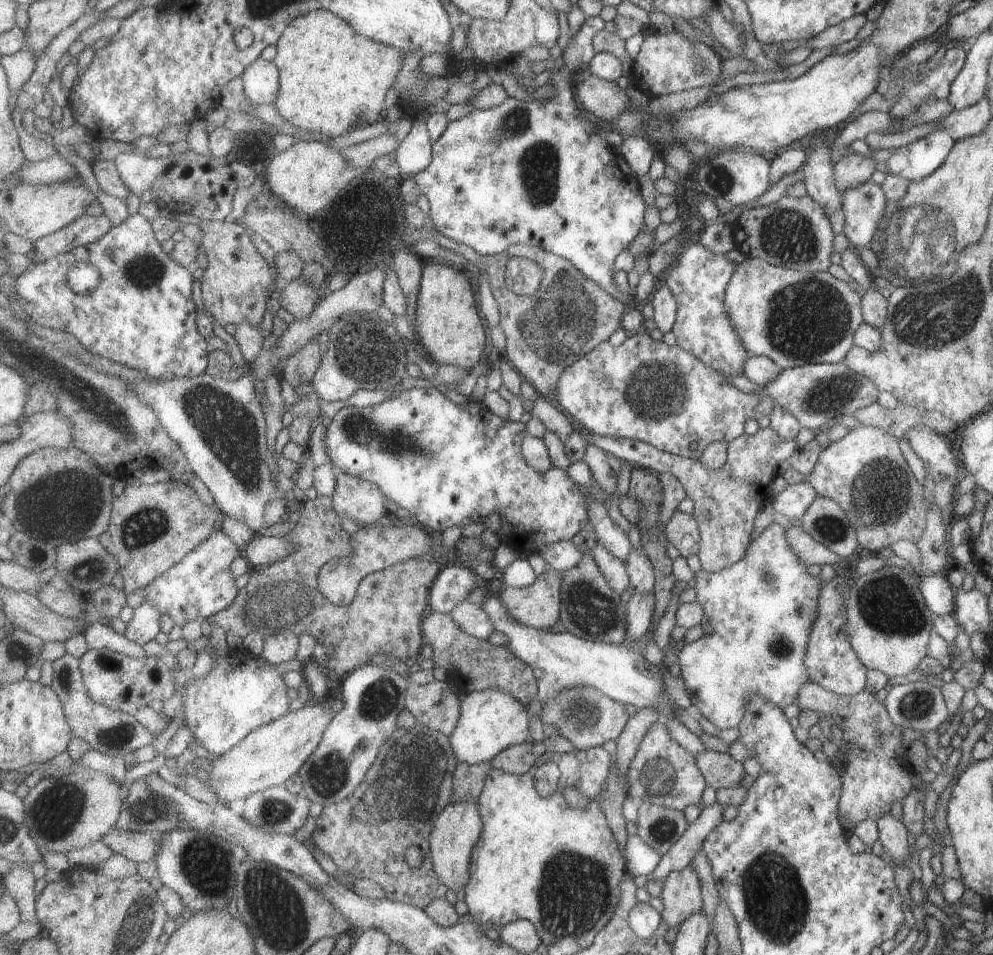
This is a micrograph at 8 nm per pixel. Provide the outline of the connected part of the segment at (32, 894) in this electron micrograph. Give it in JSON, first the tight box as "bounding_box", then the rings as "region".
{"bounding_box":[2,865,37,923],"region":[[[17,865],[2,877],[6,892],[13,895],[19,904],[21,923],[37,922],[37,876],[31,872],[28,865]]]}

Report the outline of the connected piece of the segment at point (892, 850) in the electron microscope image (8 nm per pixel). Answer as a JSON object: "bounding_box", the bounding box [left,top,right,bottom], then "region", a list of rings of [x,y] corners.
{"bounding_box":[875,812,910,866],"region":[[[889,812],[879,816],[875,821],[882,850],[891,856],[893,865],[902,866],[910,856],[905,825]]]}

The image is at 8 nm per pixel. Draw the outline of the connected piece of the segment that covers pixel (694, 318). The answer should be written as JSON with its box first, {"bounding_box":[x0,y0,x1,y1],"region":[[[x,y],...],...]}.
{"bounding_box":[662,241,750,378],"region":[[[699,241],[686,242],[681,246],[677,260],[662,275],[664,286],[671,291],[676,302],[675,320],[670,328],[676,345],[727,378],[741,374],[745,360],[750,356],[741,346],[737,334],[731,330],[731,320],[723,308],[725,286],[735,266],[724,254],[705,250]]]}

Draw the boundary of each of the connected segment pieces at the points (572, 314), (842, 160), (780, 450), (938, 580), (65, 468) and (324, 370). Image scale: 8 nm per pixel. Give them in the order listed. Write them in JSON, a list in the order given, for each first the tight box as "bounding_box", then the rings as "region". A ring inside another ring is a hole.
[{"bounding_box":[401,216,626,399],"region":[[[430,216],[423,228],[408,225],[401,240],[404,244],[429,240],[462,254],[466,260],[472,259],[481,266],[481,270],[490,278],[490,289],[498,304],[501,316],[499,324],[506,336],[503,352],[539,395],[557,399],[557,384],[565,368],[577,362],[591,348],[607,341],[611,332],[617,330],[621,324],[621,314],[626,307],[622,302],[609,296],[599,284],[589,280],[575,264],[541,246],[537,248],[529,244],[513,244],[502,255],[480,258],[471,246],[457,242],[439,231]],[[513,256],[533,259],[545,268],[545,276],[535,296],[518,295],[507,288],[505,270],[509,258]]]},{"bounding_box":[834,147,878,193],"region":[[[870,147],[869,150],[869,156],[849,153],[840,157],[834,164],[834,184],[839,193],[845,188],[853,188],[870,180],[869,176],[875,170],[874,166],[878,161],[872,156],[875,150]]]},{"bounding_box":[583,427,797,573],"region":[[[769,427],[757,429],[753,435],[743,432],[727,443],[723,466],[718,470],[709,471],[698,460],[661,452],[641,441],[597,436],[591,432],[586,434],[585,431],[583,438],[588,445],[609,452],[617,460],[625,460],[631,466],[650,468],[658,474],[669,472],[677,478],[685,494],[692,500],[692,515],[695,517],[699,534],[696,555],[700,560],[700,567],[705,572],[712,573],[729,568],[731,564],[741,560],[751,538],[755,514],[767,507],[769,500],[774,496],[770,484],[778,474],[777,464],[790,457],[797,446],[795,439],[781,440]]]},{"bounding_box":[917,574,955,617],"region":[[[922,574],[917,588],[925,606],[934,617],[955,613],[953,605],[955,590],[949,586],[949,581],[944,574]]]},{"bounding_box":[2,446,113,547],"region":[[[75,446],[71,448],[41,448],[29,456],[25,456],[19,466],[14,470],[9,484],[11,487],[11,492],[7,494],[2,506],[2,514],[5,521],[12,523],[12,526],[19,532],[28,534],[31,538],[39,539],[51,544],[51,546],[59,547],[64,544],[73,544],[76,542],[81,542],[81,540],[87,540],[87,538],[100,538],[101,534],[105,530],[109,530],[110,520],[112,519],[113,512],[113,477],[107,472],[107,468],[103,468],[88,452],[81,450]]]},{"bounding_box":[312,312,411,402],"region":[[[349,312],[343,314],[326,334],[329,338],[327,340],[327,350],[312,382],[315,388],[314,395],[320,399],[327,402],[347,400],[361,388],[379,391],[396,389],[401,386],[401,382],[408,376],[407,370],[411,359],[407,356],[403,337],[395,330],[395,326],[381,320],[376,312]]]}]

